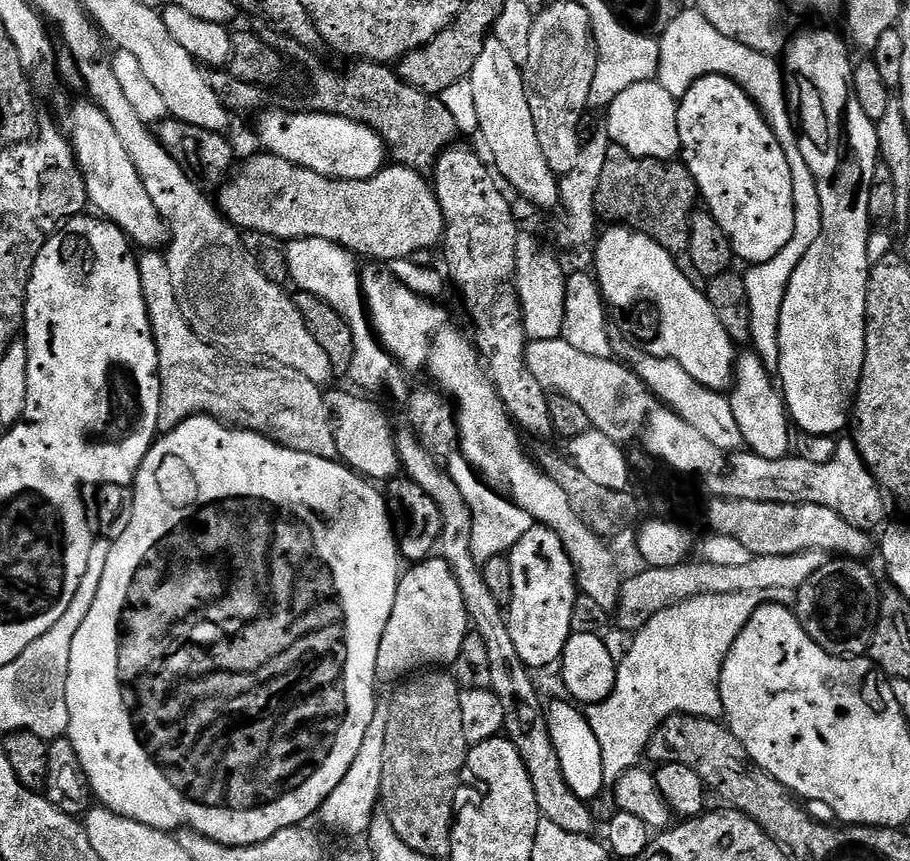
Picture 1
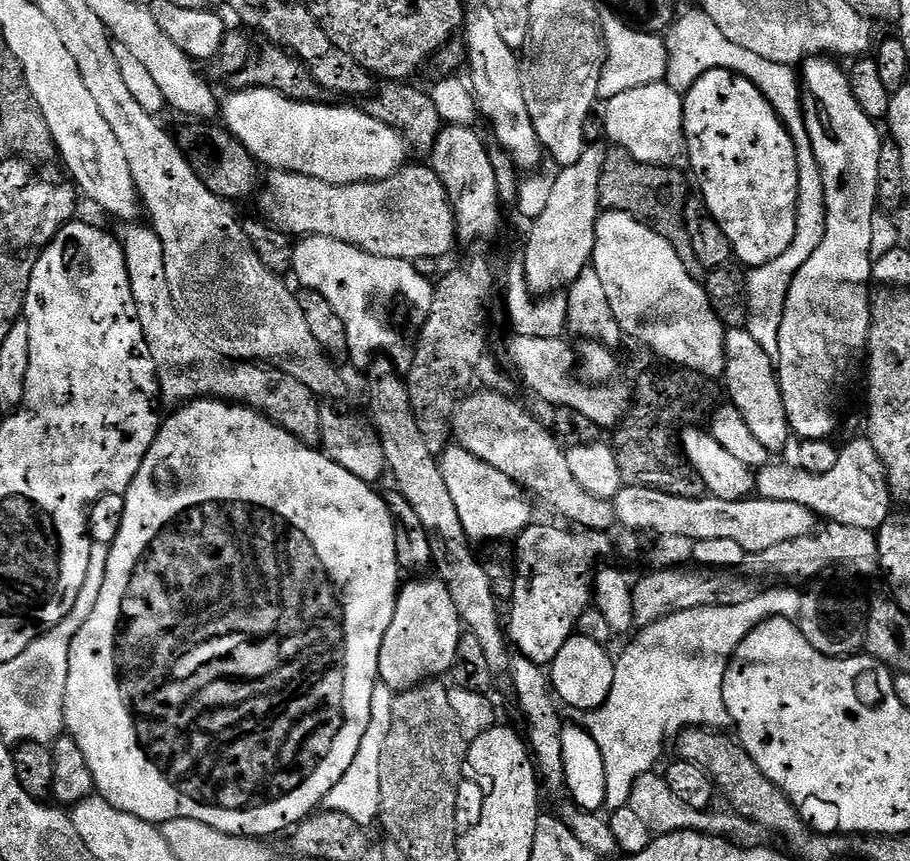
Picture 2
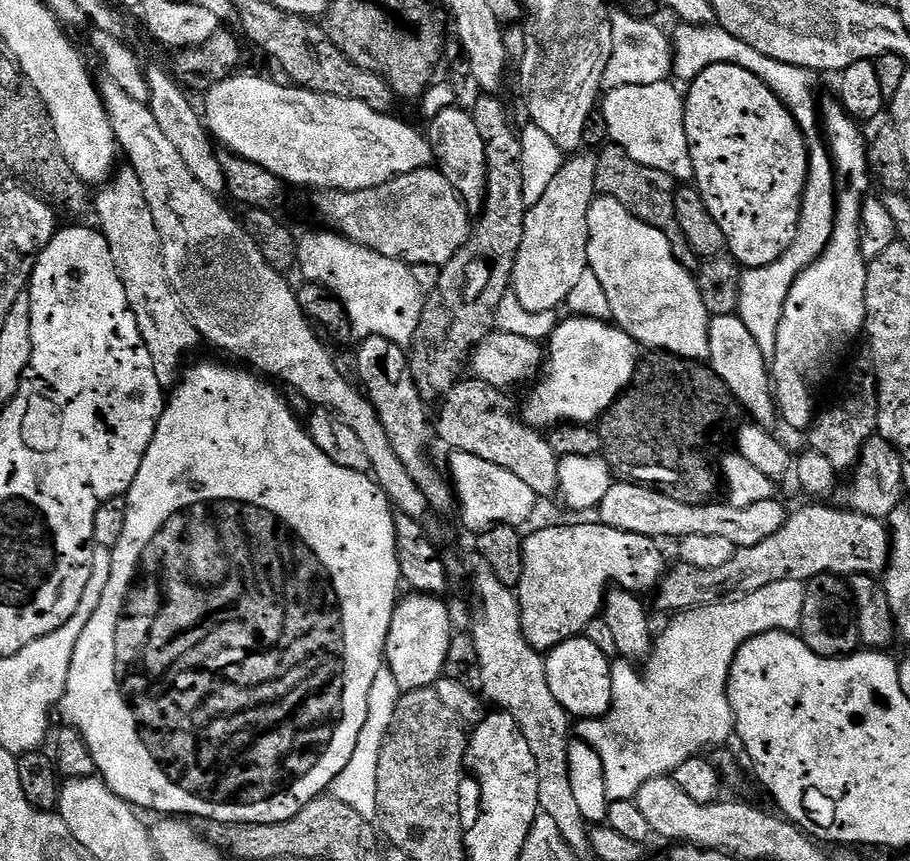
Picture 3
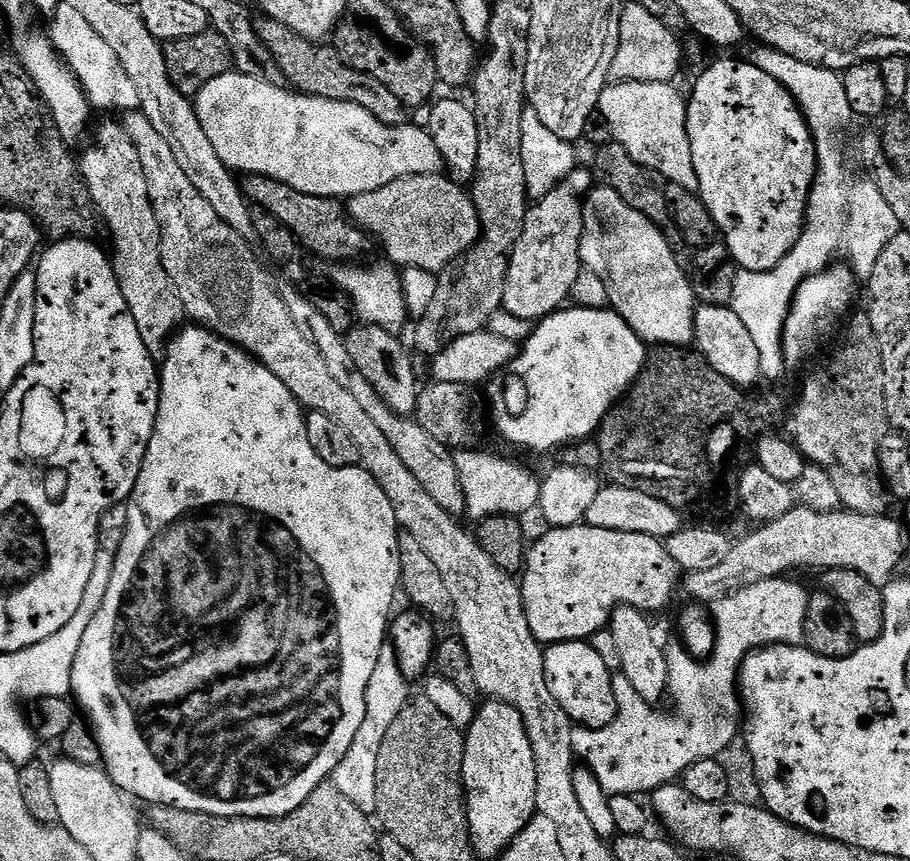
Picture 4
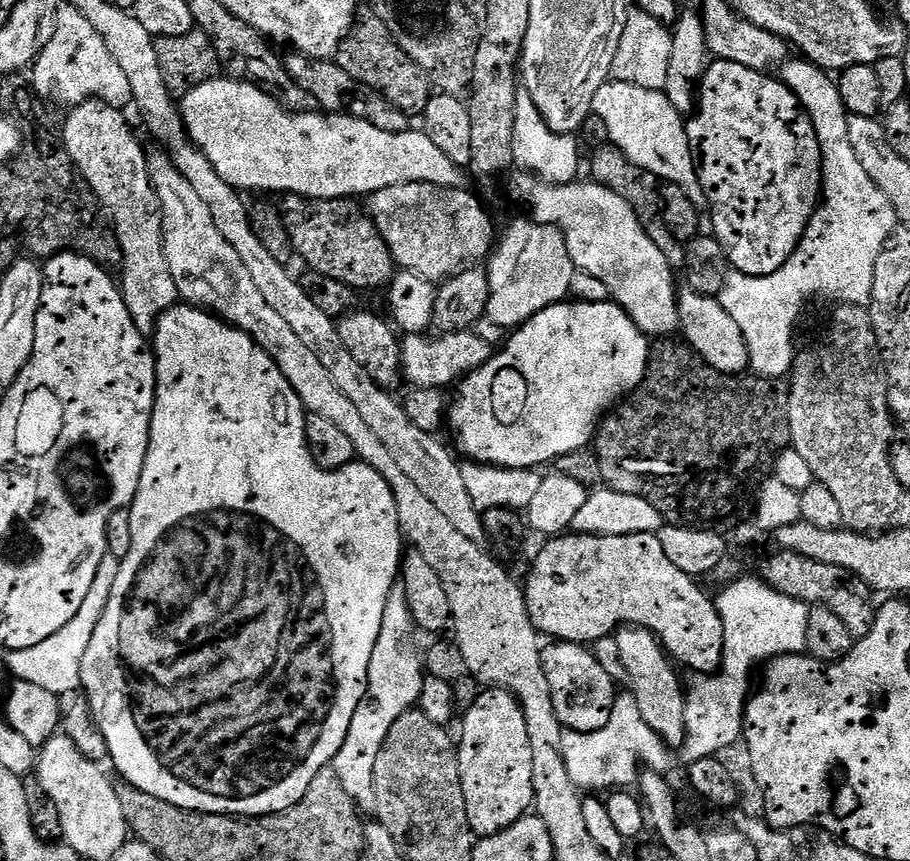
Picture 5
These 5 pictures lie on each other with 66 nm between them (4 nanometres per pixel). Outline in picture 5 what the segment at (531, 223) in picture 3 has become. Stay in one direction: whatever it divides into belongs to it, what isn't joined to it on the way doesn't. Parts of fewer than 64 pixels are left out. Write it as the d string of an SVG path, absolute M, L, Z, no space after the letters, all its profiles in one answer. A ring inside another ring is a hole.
M514 221L508 233L505 236L503 233L486 266L490 282L490 302L486 316L505 330L515 330L534 318L534 314L567 301L571 279L578 270L570 258L567 238L561 229L554 224L531 223Z

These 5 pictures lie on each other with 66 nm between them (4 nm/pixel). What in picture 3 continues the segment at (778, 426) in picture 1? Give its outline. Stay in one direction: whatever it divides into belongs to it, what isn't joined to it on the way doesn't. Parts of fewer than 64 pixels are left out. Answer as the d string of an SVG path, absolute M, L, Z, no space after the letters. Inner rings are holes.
M739 315L714 316L708 322L708 358L707 363L726 382L732 392L732 399L749 412L751 419L761 428L775 429L778 424L774 385L770 375L769 361L758 350L758 342L754 342L750 330L740 320Z

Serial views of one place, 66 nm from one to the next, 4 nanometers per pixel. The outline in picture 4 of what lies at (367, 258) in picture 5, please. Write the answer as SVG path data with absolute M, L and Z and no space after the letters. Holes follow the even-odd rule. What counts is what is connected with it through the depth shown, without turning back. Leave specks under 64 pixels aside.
M245 175L242 180L244 196L249 205L265 208L278 222L286 225L293 234L296 235L301 249L309 248L316 256L321 256L324 260L336 260L332 262L356 262L360 255L367 250L370 245L369 237L364 231L349 218L345 205L339 199L331 196L315 196L314 194L302 194L294 190L294 186L286 186L286 182L278 182L269 176Z

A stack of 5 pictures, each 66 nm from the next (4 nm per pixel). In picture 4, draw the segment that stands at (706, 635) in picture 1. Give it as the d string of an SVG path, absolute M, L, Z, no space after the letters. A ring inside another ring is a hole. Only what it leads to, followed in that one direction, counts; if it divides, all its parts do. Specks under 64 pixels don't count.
M777 578L774 580L763 580L754 586L746 586L742 590L738 590L734 594L730 594L726 598L722 598L718 603L711 605L710 615L712 623L716 626L716 645L712 651L712 655L707 660L701 662L694 659L688 654L688 649L684 647L683 643L675 642L676 644L667 645L664 648L664 657L668 663L668 691L667 695L672 696L672 704L676 707L676 713L671 716L668 712L659 712L659 707L647 704L645 700L637 694L634 686L630 686L630 682L623 674L613 675L612 685L614 686L614 698L616 699L616 717L614 722L610 722L610 726L605 728L582 728L579 726L572 729L572 750L577 757L587 766L588 769L595 774L598 782L602 786L602 790L608 793L609 797L614 796L635 796L639 797L640 792L651 794L660 788L663 784L671 784L679 781L683 777L684 771L690 766L694 766L694 762L699 760L715 760L731 746L735 740L738 740L738 733L742 728L742 701L738 691L738 681L740 678L740 667L742 662L750 653L758 648L768 648L772 644L794 644L797 646L804 644L804 627L806 626L806 606L808 605L808 597L810 595L809 589L804 589L802 585L795 584L795 579L792 578Z

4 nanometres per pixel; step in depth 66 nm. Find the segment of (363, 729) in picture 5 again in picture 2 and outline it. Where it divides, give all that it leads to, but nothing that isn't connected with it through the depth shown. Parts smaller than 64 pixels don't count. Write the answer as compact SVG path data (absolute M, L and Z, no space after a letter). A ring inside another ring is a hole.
M377 683L374 694L368 697L368 725L366 734L362 734L362 742L358 746L358 754L354 754L354 762L342 774L342 779L330 794L326 794L323 807L329 812L346 814L346 818L354 818L354 822L365 826L375 825L380 814L380 799L382 785L380 785L380 763L382 763L382 749L386 747L386 734L390 734L390 722L394 714L396 696L384 684Z

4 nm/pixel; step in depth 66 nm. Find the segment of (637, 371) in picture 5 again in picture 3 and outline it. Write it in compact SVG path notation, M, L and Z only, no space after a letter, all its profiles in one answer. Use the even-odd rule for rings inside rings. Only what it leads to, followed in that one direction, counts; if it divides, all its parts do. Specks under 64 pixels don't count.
M575 316L561 319L546 341L546 363L542 368L544 380L537 379L531 385L532 393L524 404L522 420L537 430L551 430L557 424L587 424L599 421L611 408L621 392L632 383L632 375L638 363L638 345L621 328L608 320L591 320L589 317Z

